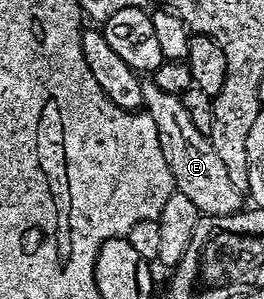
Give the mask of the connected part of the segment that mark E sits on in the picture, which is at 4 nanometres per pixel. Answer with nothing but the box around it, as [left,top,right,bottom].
[141,77,244,216]

